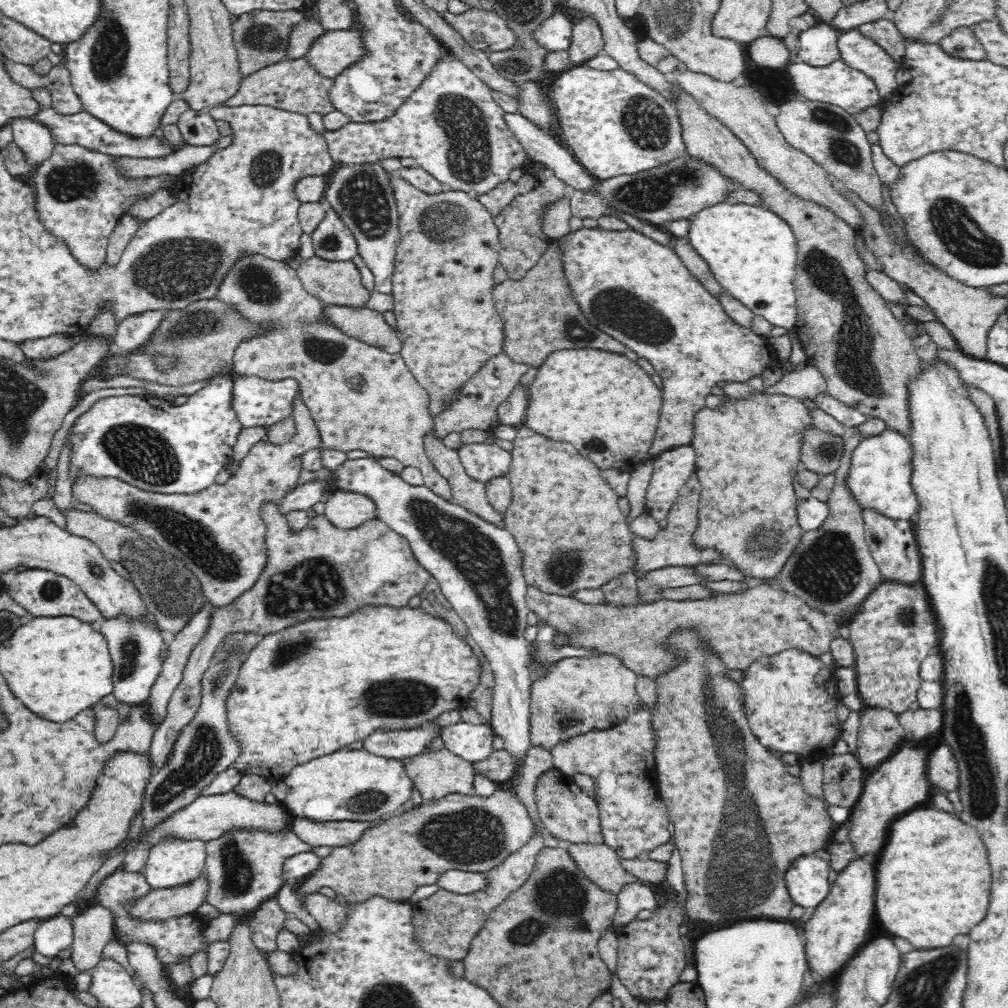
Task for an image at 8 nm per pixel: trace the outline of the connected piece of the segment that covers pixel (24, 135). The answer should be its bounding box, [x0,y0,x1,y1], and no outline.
[10,117,55,168]

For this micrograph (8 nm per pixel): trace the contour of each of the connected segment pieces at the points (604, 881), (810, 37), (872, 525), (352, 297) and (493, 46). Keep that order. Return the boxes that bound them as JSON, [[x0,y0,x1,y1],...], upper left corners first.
[[565,842,648,895],[799,22,840,67],[864,510,922,584],[295,255,370,307],[440,8,521,53]]

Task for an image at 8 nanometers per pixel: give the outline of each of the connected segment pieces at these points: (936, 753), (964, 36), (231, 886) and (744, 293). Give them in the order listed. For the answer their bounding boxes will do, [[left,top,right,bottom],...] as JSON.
[[926,743,959,792],[938,27,987,61],[204,828,311,918],[686,203,797,328]]

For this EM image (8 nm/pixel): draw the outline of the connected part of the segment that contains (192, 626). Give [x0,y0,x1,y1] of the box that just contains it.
[146,600,214,726]

